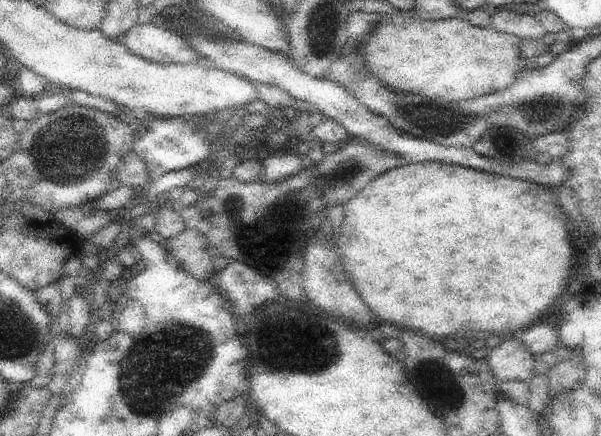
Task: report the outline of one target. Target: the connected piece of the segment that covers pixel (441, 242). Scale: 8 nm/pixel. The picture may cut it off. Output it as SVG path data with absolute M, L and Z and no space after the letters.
M417 162L399 166L395 170L387 170L379 174L373 182L369 182L351 202L343 206L343 222L337 230L337 248L343 260L343 270L349 272L349 280L355 286L355 292L369 306L369 310L377 316L379 324L393 324L399 334L405 330L423 332L433 340L441 340L443 336L453 336L459 330L463 332L493 332L499 336L521 336L525 328L533 326L547 306L561 294L565 288L565 278L569 276L573 246L571 246L571 228L565 222L565 216L559 208L559 200L555 192L547 186L539 186L529 180L487 174L481 170L445 164L445 162Z

